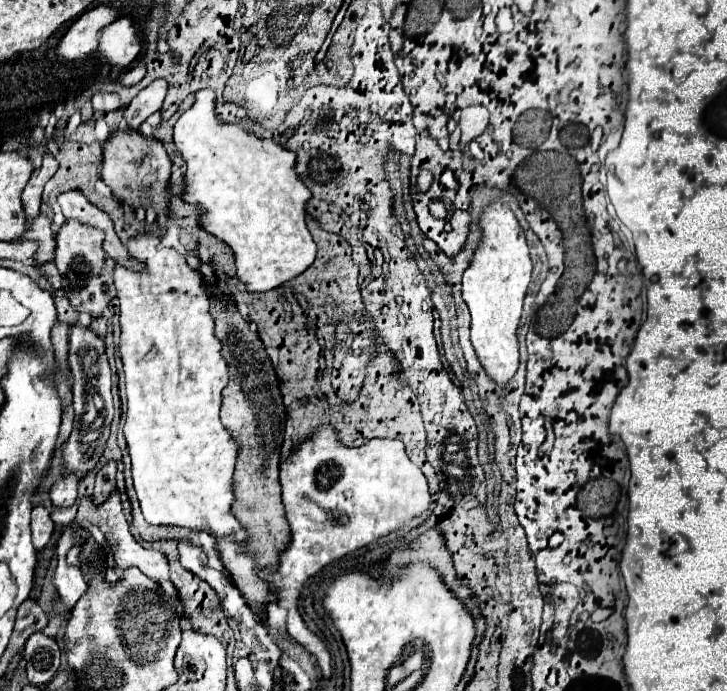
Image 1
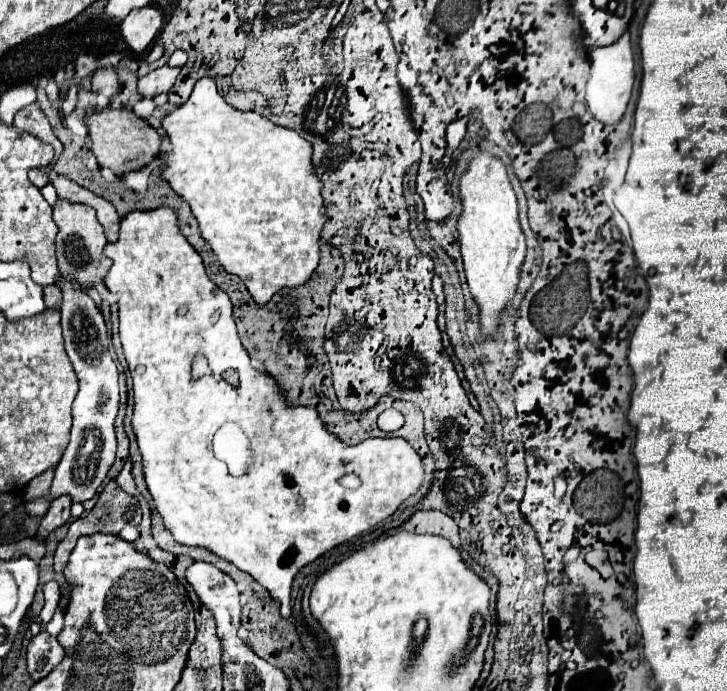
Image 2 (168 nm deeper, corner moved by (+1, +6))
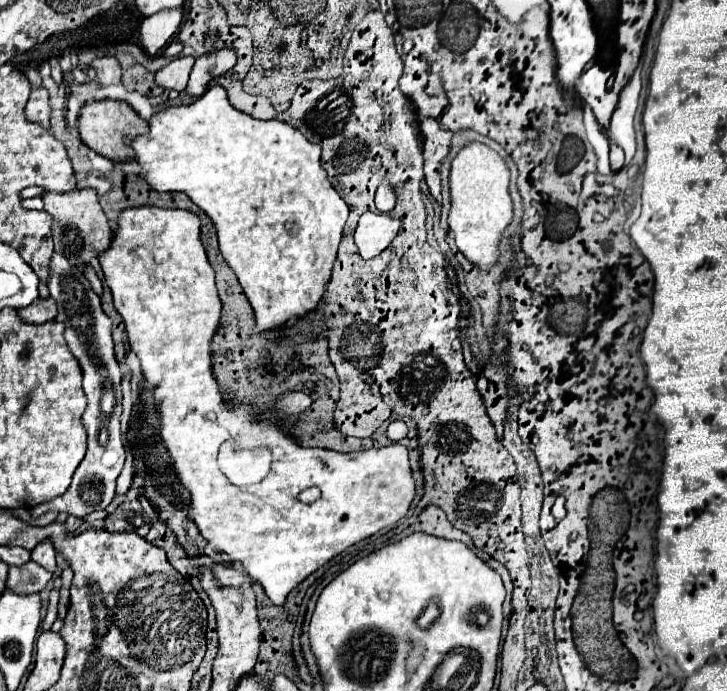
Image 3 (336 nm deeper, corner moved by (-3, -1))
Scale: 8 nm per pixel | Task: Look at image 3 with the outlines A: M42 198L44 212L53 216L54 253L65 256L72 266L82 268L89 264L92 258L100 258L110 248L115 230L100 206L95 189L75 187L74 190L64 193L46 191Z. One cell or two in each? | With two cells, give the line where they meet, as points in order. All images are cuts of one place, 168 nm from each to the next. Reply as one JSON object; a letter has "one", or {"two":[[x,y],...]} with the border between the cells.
{"A":"one"}

